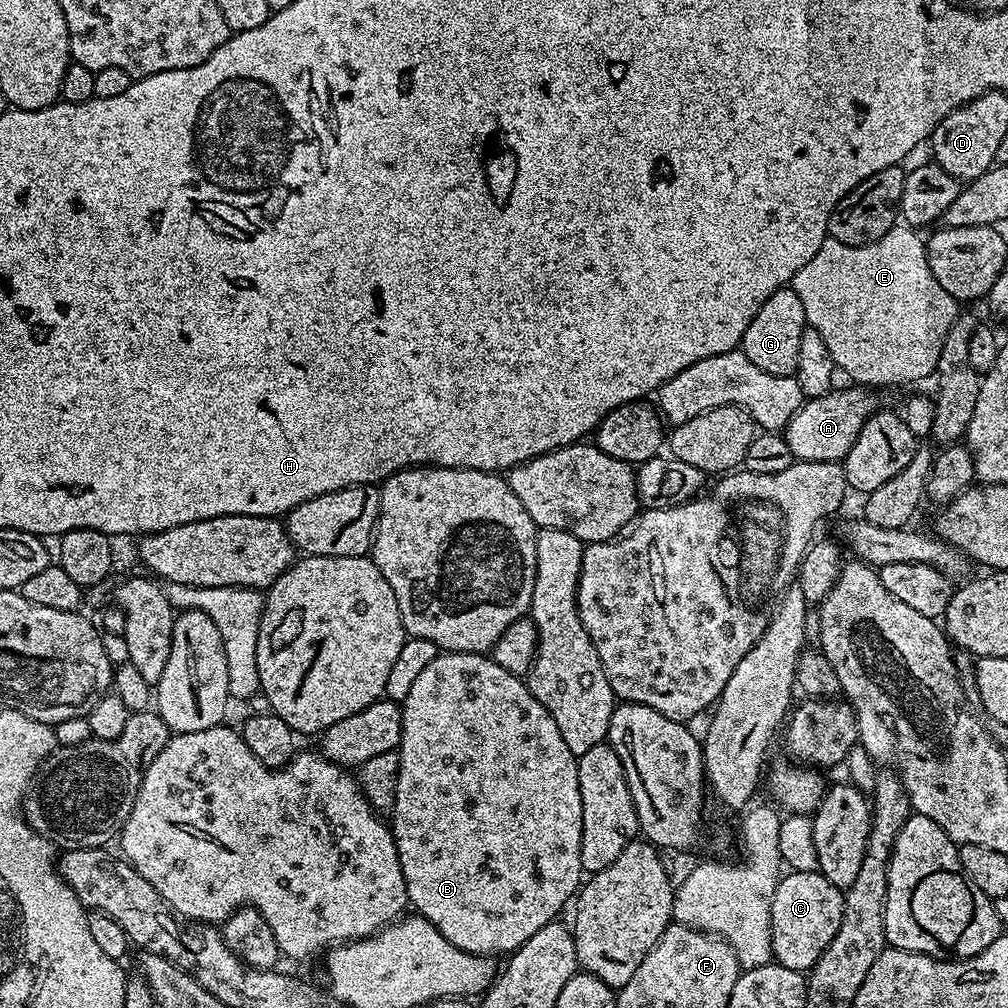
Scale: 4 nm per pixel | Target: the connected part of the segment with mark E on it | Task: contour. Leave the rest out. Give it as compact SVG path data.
M897 226L891 228L882 238L862 246L850 246L829 238L822 242L818 254L814 254L814 258L810 258L810 262L806 262L806 266L802 266L798 274L794 274L790 286L796 291L798 298L802 298L802 310L807 327L813 328L822 336L822 341L825 342L835 367L841 373L844 371L852 379L849 381L853 385L876 388L878 384L912 384L915 380L924 380L928 375L936 372L938 358L942 354L942 342L946 342L946 334L958 315L958 309L956 309L958 301L950 294L946 294L946 290L938 286L938 278L930 274L926 240L923 235L921 237L920 235L921 233L911 226Z

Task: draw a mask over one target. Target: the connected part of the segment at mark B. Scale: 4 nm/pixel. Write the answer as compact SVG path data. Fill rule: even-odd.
M441 651L418 674L410 694L400 704L402 734L400 735L400 765L398 766L398 790L390 813L392 837L398 850L402 874L408 891L408 903L419 915L425 916L437 930L458 950L473 952L475 956L495 957L496 952L511 954L522 947L526 938L538 934L542 926L553 923L564 908L564 903L577 895L582 884L582 790L578 782L578 757L566 746L558 722L550 718L550 710L534 698L527 683L521 677L502 670L491 655L478 652Z

